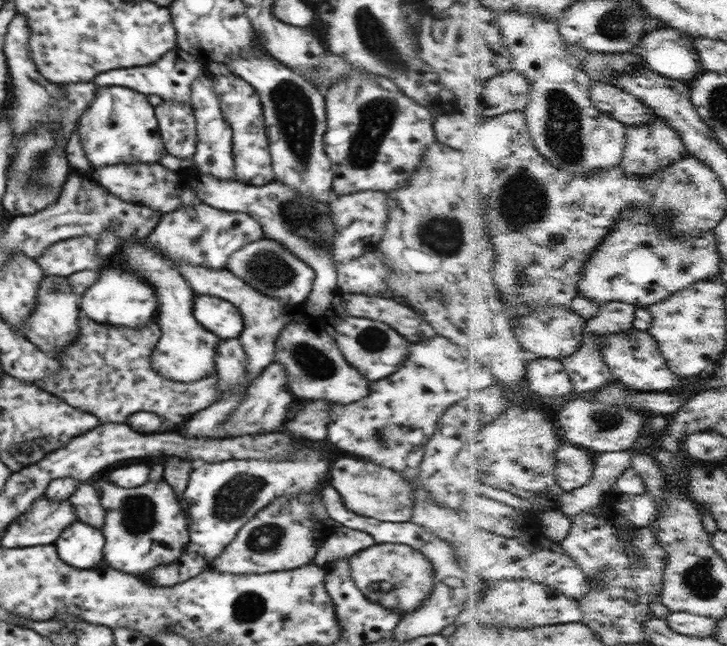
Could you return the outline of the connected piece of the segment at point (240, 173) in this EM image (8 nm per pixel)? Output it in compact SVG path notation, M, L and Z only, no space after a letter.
M232 73L213 76L213 89L219 98L221 113L233 130L233 159L235 180L244 184L262 186L275 181L265 129L265 118L260 97L243 78Z

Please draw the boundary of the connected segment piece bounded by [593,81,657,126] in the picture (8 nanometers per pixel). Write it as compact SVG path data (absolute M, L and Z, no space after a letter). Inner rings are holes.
M595 81L593 99L600 110L610 113L627 126L646 124L657 116L655 108L614 83Z

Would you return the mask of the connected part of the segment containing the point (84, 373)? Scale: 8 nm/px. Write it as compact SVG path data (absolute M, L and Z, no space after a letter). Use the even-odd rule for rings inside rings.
M80 312L79 328L81 331L75 343L69 344L69 347L55 358L60 363L62 372L56 374L56 376L46 377L38 381L36 385L50 394L55 394L66 404L96 416L98 420L101 420L101 424L125 423L126 419L135 412L148 411L163 418L163 426L166 430L162 428L160 432L169 432L169 429L177 424L178 418L194 415L199 410L205 409L216 402L219 379L216 372L210 377L195 380L193 383L179 383L164 378L153 370L150 357L153 354L154 346L161 337L161 330L156 322L150 322L146 326L136 328L115 327L94 322Z

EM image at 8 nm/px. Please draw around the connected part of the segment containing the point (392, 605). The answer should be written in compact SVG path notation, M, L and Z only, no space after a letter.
M376 543L349 556L348 562L351 577L366 598L400 614L415 611L437 589L430 560L407 544Z

